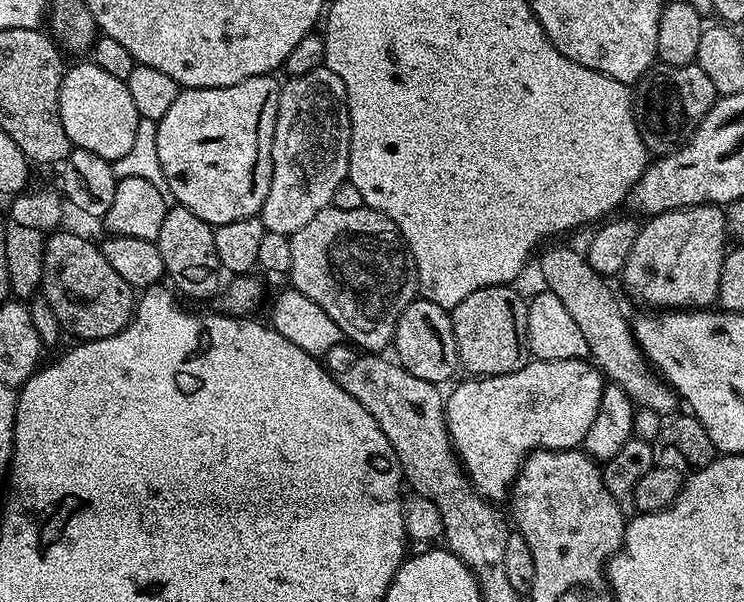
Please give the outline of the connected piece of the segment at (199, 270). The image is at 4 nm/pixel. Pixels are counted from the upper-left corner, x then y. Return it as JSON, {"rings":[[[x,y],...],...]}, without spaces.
{"rings":[[[169,207],[166,218],[162,218],[162,230],[158,230],[156,245],[158,250],[162,250],[162,262],[167,279],[173,280],[171,283],[181,297],[208,300],[216,291],[221,291],[222,269],[218,262],[218,250],[214,250],[212,230],[213,225],[198,218],[198,214],[194,214],[189,208]]]}

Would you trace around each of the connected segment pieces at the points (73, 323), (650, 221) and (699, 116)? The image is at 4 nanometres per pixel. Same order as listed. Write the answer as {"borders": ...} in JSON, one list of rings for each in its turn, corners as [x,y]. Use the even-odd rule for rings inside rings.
{"borders":[[[[64,231],[51,233],[44,241],[43,299],[53,308],[61,329],[73,332],[77,341],[110,338],[134,319],[134,290],[122,282],[95,243],[76,232]]],[[[714,204],[675,208],[673,212],[663,212],[645,219],[640,224],[638,238],[634,238],[630,258],[626,258],[622,273],[625,290],[644,304],[657,304],[660,310],[704,310],[715,305],[720,294],[720,279],[726,255],[724,236],[726,240],[728,235],[725,209]]],[[[694,62],[686,66],[660,64],[649,68],[636,81],[632,102],[632,113],[636,116],[636,125],[640,131],[640,137],[644,145],[648,147],[649,153],[653,157],[659,158],[668,156],[674,150],[681,148],[695,134],[696,127],[704,121],[706,114],[711,110],[717,99],[718,97],[714,90],[714,85],[710,83],[710,78],[706,78],[706,73]]]]}

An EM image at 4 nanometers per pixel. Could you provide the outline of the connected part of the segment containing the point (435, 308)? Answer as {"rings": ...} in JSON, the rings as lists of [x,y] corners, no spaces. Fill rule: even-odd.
{"rings":[[[423,298],[412,300],[410,306],[402,310],[391,347],[396,348],[395,359],[406,371],[414,374],[414,378],[422,378],[437,386],[444,386],[460,368],[449,309]]]}

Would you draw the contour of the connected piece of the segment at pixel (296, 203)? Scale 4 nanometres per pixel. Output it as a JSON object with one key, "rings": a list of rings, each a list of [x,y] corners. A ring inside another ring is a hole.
{"rings":[[[327,66],[310,70],[310,74],[293,76],[280,89],[280,109],[274,126],[272,143],[272,181],[270,194],[259,210],[259,218],[265,229],[288,236],[297,232],[314,214],[331,205],[334,190],[343,180],[348,179],[348,147],[350,146],[350,118],[348,100],[344,97],[342,78],[334,74]]]}

